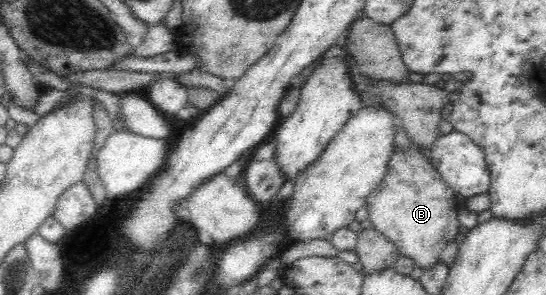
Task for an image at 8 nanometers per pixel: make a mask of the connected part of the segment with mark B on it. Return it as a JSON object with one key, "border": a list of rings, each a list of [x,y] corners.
{"border":[[[410,145],[403,151],[394,148],[384,179],[368,195],[365,206],[373,229],[392,241],[401,256],[426,270],[436,266],[446,244],[459,232],[458,201],[438,170]]]}

